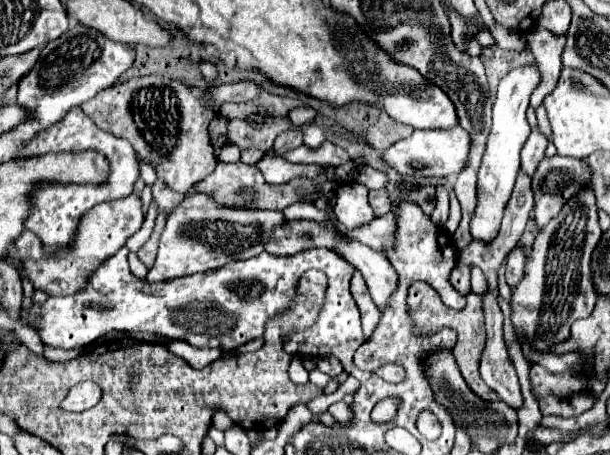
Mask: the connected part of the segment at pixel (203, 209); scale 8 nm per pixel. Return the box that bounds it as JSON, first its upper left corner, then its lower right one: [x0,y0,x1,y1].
[147,194,287,284]

